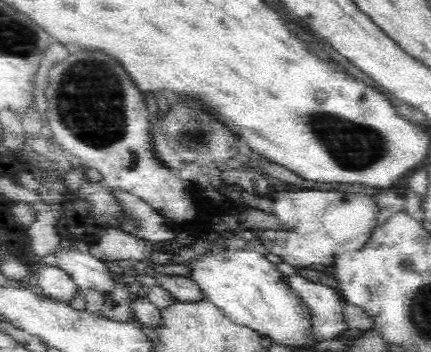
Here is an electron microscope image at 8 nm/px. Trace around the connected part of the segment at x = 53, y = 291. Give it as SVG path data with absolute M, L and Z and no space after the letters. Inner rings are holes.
M46 265L40 268L33 278L35 284L41 288L43 296L62 304L69 304L79 293L74 279L57 266Z

